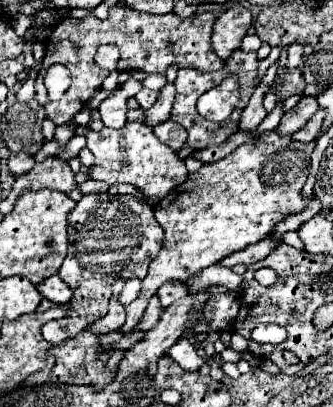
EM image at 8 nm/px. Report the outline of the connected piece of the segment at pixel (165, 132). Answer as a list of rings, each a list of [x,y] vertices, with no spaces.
[[[165,121],[165,123],[157,125],[153,131],[155,131],[155,135],[157,135],[163,143],[167,143],[173,151],[181,151],[183,145],[185,145],[185,141],[187,141],[187,131],[185,131],[185,127],[181,127],[181,125],[175,123],[175,121]]]

